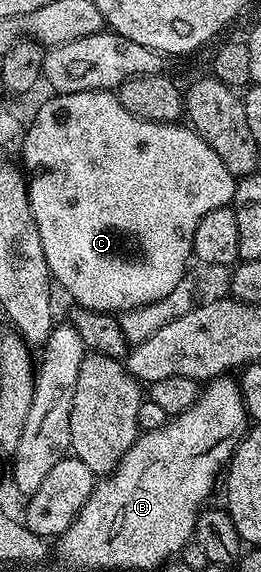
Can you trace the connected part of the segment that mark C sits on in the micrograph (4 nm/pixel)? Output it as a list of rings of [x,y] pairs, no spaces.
[[[87,90],[80,93],[61,93],[48,96],[44,101],[47,102],[36,111],[35,118],[26,126],[21,160],[27,164],[33,219],[41,235],[45,263],[54,284],[58,288],[60,285],[72,297],[76,306],[112,315],[124,313],[126,309],[133,307],[157,303],[157,299],[165,299],[165,295],[169,295],[169,291],[173,291],[173,287],[177,287],[177,283],[181,283],[188,276],[187,264],[192,264],[193,261],[191,248],[197,223],[201,223],[201,219],[205,219],[209,211],[228,208],[234,202],[237,178],[231,174],[229,167],[225,167],[225,163],[221,163],[217,151],[213,151],[213,147],[209,147],[205,139],[198,137],[194,129],[183,123],[137,119],[137,115],[129,115],[129,111],[121,107],[114,92]]]

